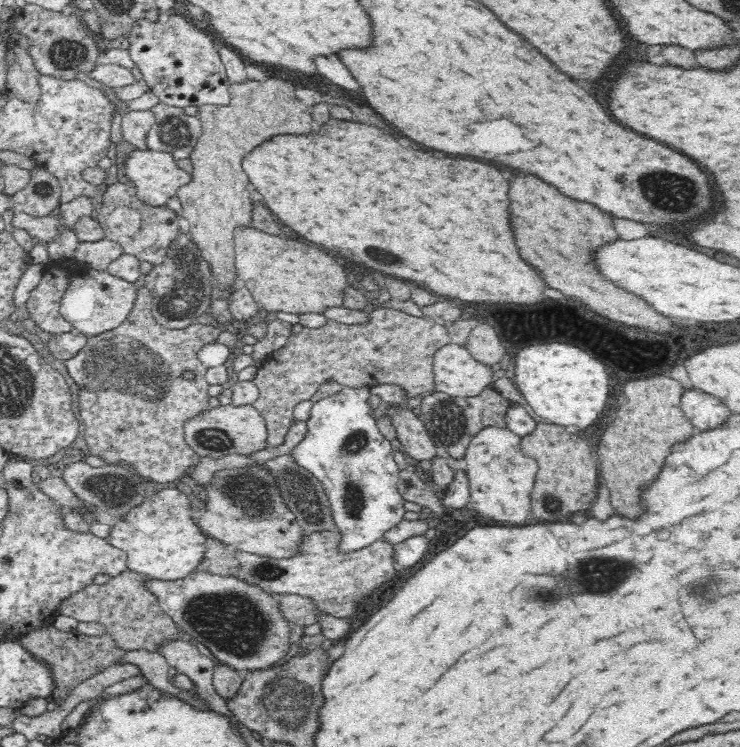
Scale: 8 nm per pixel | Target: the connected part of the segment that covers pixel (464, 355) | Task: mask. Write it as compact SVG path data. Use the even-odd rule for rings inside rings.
M454 343L443 346L433 356L433 373L435 390L453 397L466 398L478 396L486 387L492 387L493 383L490 365L476 360L465 345Z

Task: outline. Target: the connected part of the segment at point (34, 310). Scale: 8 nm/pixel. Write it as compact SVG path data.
M46 264L43 277L27 300L28 316L46 332L61 335L72 330L72 325L60 314L60 298L70 280L68 265Z

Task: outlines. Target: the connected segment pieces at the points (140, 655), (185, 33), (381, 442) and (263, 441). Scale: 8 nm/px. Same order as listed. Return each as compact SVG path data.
M144 649L129 651L124 653L124 656L118 660L120 664L128 662L136 664L140 668L141 673L148 679L148 682L162 692L174 695L203 711L210 710L206 702L201 699L193 699L189 694L182 692L179 687L172 685L168 681L168 668L170 666L166 658L158 650L154 652Z
M171 15L166 24L141 20L134 24L127 40L132 61L159 102L180 108L226 106L230 102L232 84L214 40L184 18Z
M369 385L343 386L338 394L318 400L313 404L310 418L306 420L308 432L294 450L296 463L307 469L311 475L320 481L332 507L333 519L337 529L342 533L342 550L346 552L360 550L371 546L374 542L384 539L386 532L395 528L404 520L404 503L398 487L401 472L394 462L394 450L390 440L387 440L378 429L374 412L368 404L370 398Z
M232 404L210 407L197 418L186 423L184 431L186 442L201 457L222 458L233 454L252 454L269 446L269 432L265 417L252 405L234 406Z

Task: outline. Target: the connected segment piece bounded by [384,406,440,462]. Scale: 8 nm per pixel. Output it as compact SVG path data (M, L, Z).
M388 406L384 416L388 417L395 427L403 452L414 459L414 462L433 461L440 455L425 424L408 406Z

